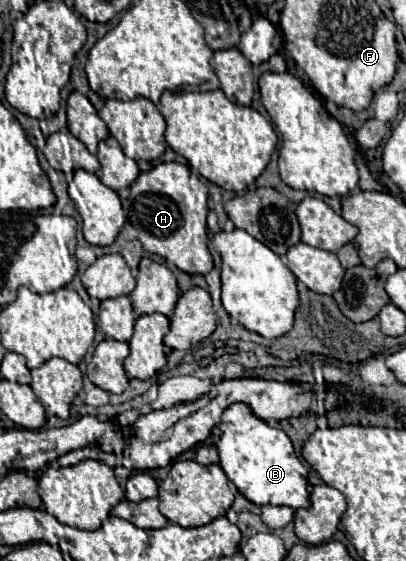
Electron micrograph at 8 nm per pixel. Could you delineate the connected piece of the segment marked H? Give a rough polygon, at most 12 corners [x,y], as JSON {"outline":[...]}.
{"outline":[[182,163],[130,185],[130,223],[150,253],[212,271],[208,189]]}

